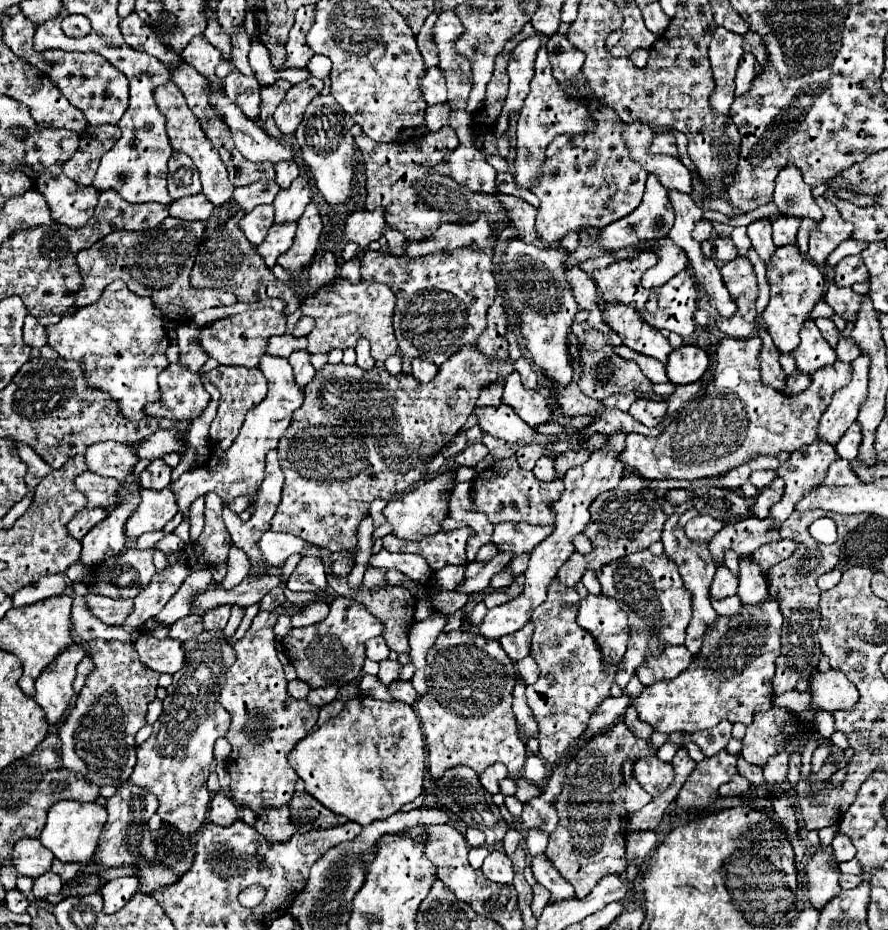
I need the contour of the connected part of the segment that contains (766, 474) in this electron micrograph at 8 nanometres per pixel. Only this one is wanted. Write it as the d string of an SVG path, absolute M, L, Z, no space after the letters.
M754 471L748 481L750 481L754 487L764 489L764 487L768 487L768 485L772 483L774 477L776 477L776 471Z

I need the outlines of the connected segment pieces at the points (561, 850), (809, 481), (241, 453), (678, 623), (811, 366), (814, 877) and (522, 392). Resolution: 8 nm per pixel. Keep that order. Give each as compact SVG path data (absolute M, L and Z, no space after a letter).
M620 721L610 731L596 735L582 747L566 769L562 793L556 797L558 827L550 835L546 857L572 883L576 897L584 897L608 873L626 869L626 827L628 811L624 809L624 789L620 789L620 765L626 759L642 759L656 755L656 749L636 739Z
M814 441L804 451L792 453L790 459L778 467L778 477L786 483L786 493L768 513L774 527L782 525L790 517L794 505L804 497L804 493L822 485L832 461L838 461L836 449L830 443Z
M264 355L260 359L260 371L268 379L268 395L260 405L256 405L254 409L250 409L246 413L244 425L242 425L238 437L234 439L234 443L230 445L230 449L226 449L220 459L216 455L212 455L208 465L196 467L196 469L184 473L178 481L172 481L170 487L172 487L172 493L176 493L176 505L178 505L180 513L184 513L184 509L188 509L196 497L206 495L208 491L218 493L222 499L234 499L234 497L246 495L246 493L252 497L256 495L256 489L258 489L260 481L264 479L266 453L270 449L276 449L278 439L284 435L284 431L288 429L288 425L292 421L292 413L304 403L304 389L300 385L296 385L292 367L286 359Z
M650 551L632 553L602 565L596 571L604 595L612 595L620 601L620 607L628 613L630 639L628 651L622 659L622 667L616 673L616 683L624 689L626 683L636 675L636 669L652 655L660 655L664 645L682 645L684 631L692 617L690 593L684 589L676 565L666 555L652 555Z
M814 321L810 327L800 331L800 345L790 355L796 359L796 369L808 375L838 361L834 347L830 347L828 341L820 335Z
M820 847L806 867L808 877L808 895L810 903L816 909L822 909L832 897L840 893L838 877L840 869L834 861L830 861L830 847Z
M512 371L512 375L506 377L502 403L510 405L516 411L516 415L532 427L546 423L548 417L552 415L550 401L546 397L542 397L538 391L526 389L520 381L518 371Z

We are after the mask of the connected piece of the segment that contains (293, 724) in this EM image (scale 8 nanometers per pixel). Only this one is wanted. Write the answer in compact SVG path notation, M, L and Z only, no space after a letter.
M260 611L246 635L232 645L236 661L226 673L226 683L218 699L232 715L232 725L226 733L232 747L226 759L226 769L232 777L230 793L242 809L250 809L252 813L264 813L264 809L274 809L290 801L298 777L288 765L288 753L310 733L320 713L306 699L288 695L284 667L276 657L276 619L276 611Z

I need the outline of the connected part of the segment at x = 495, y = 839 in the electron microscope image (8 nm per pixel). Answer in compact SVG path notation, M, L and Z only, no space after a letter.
M454 767L444 773L442 779L436 781L436 795L438 795L438 805L452 809L468 827L480 829L486 835L486 845L488 847L498 847L504 841L504 833L508 831L508 823L500 815L500 809L494 805L492 795L480 785L476 773L468 767Z

